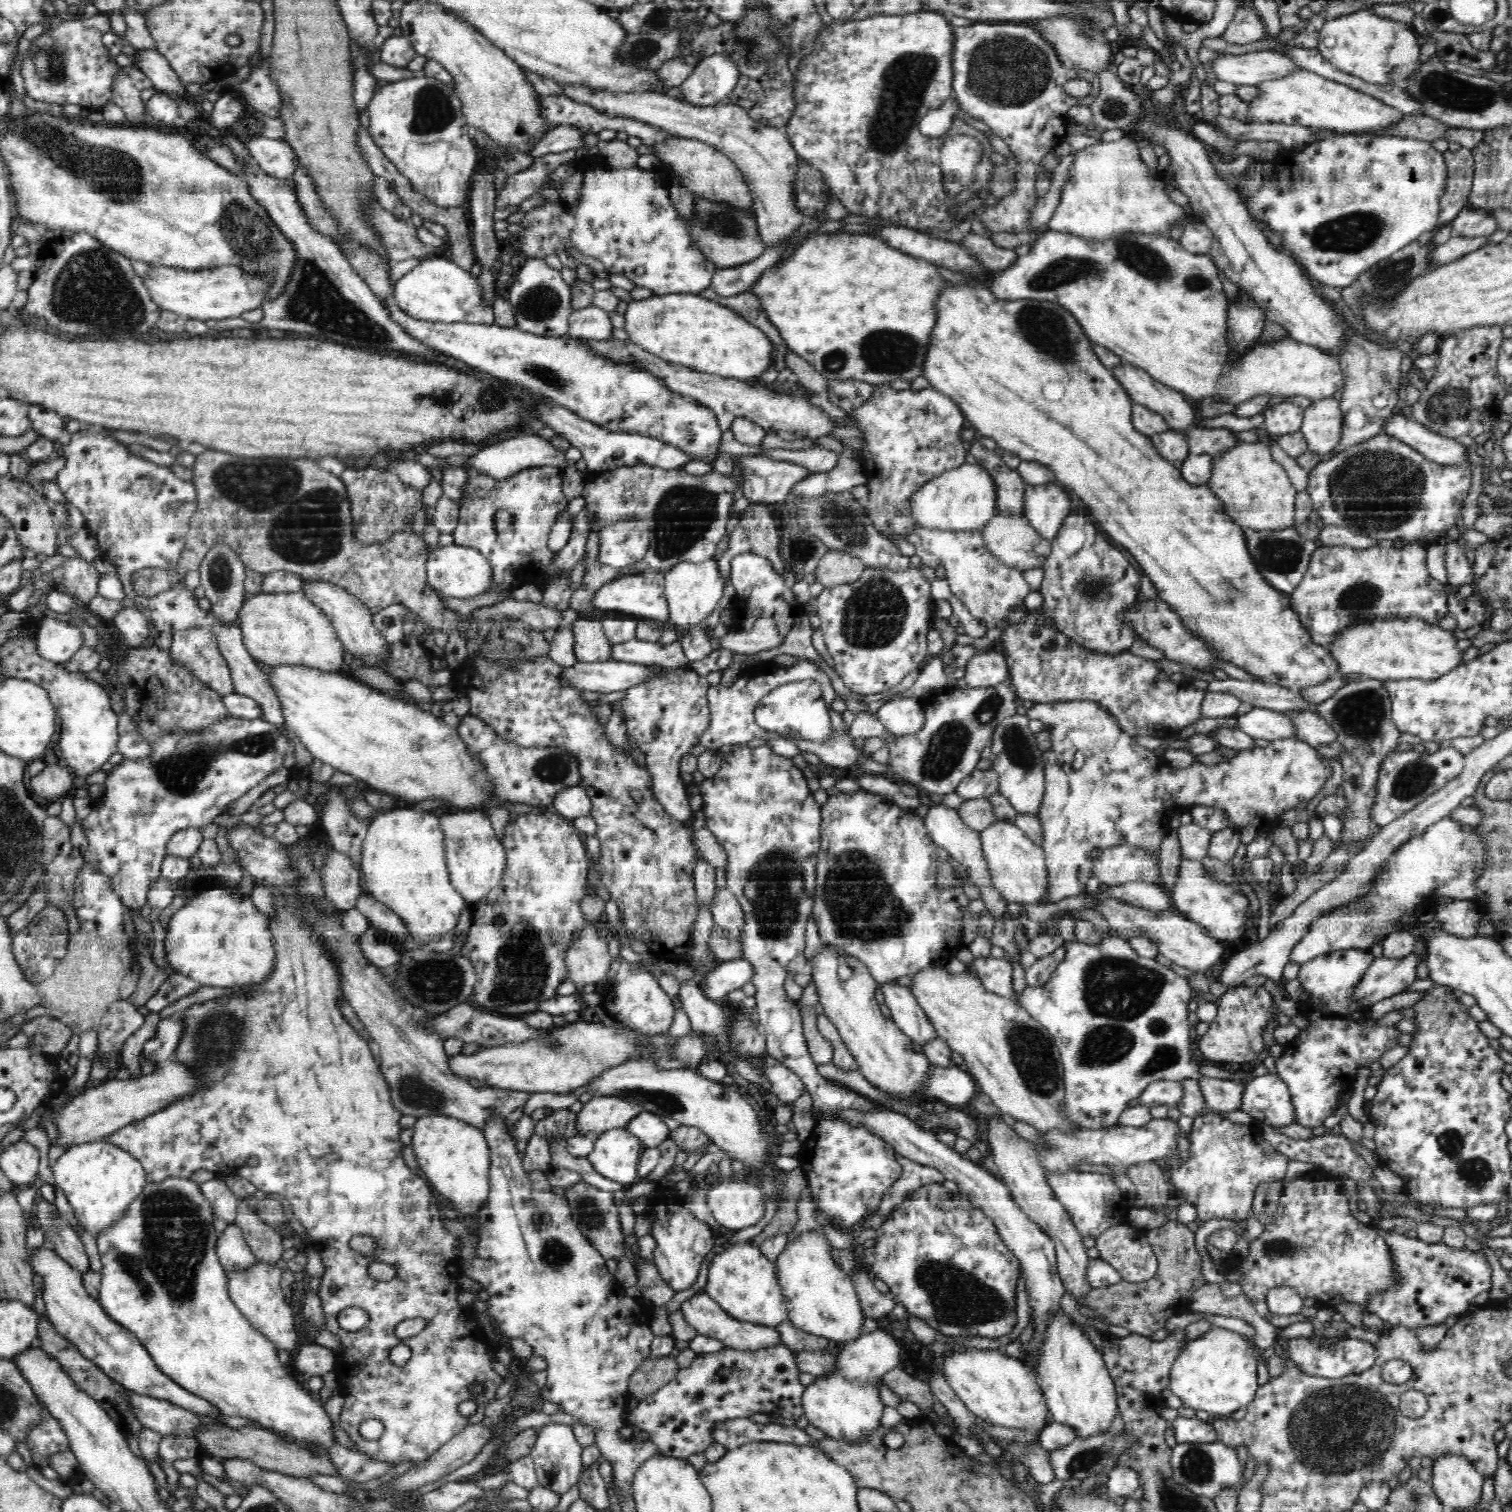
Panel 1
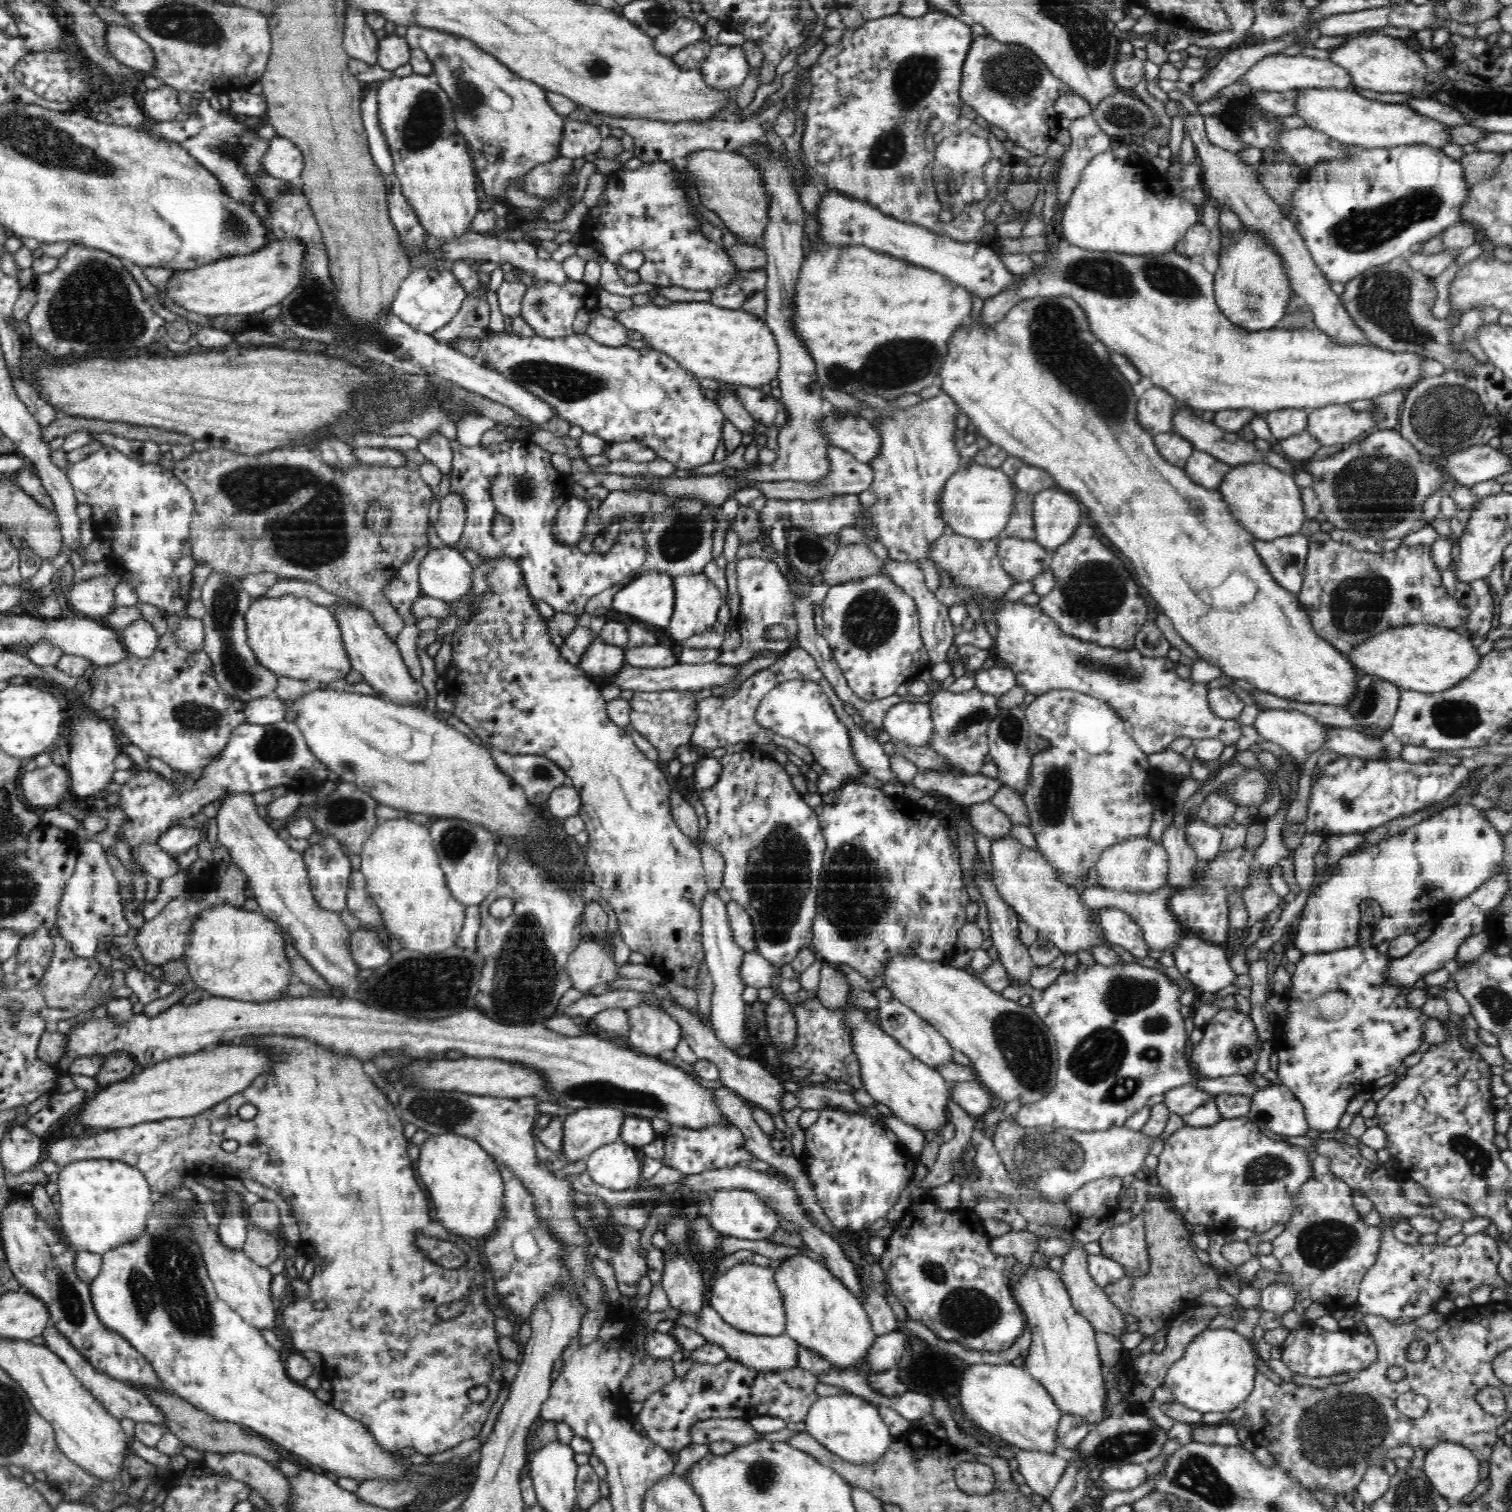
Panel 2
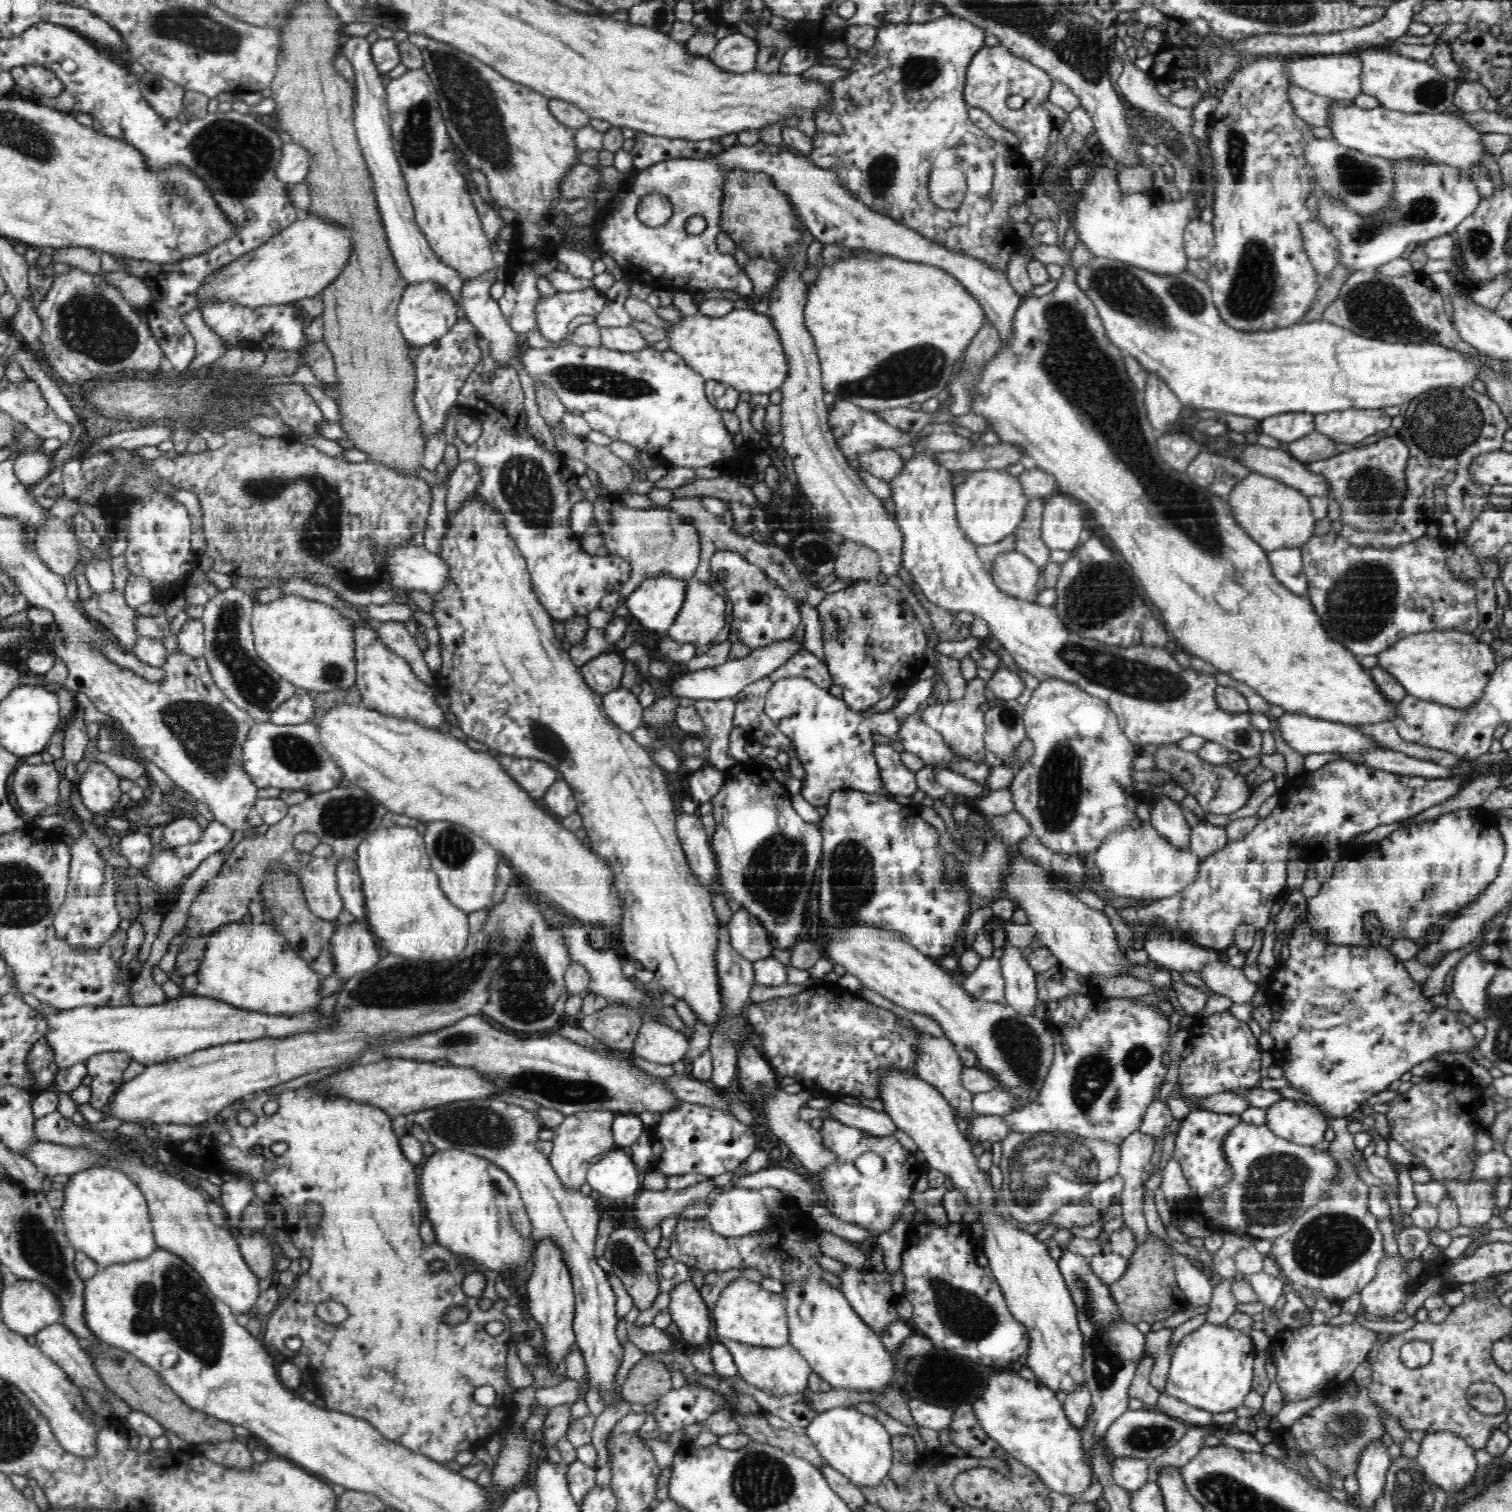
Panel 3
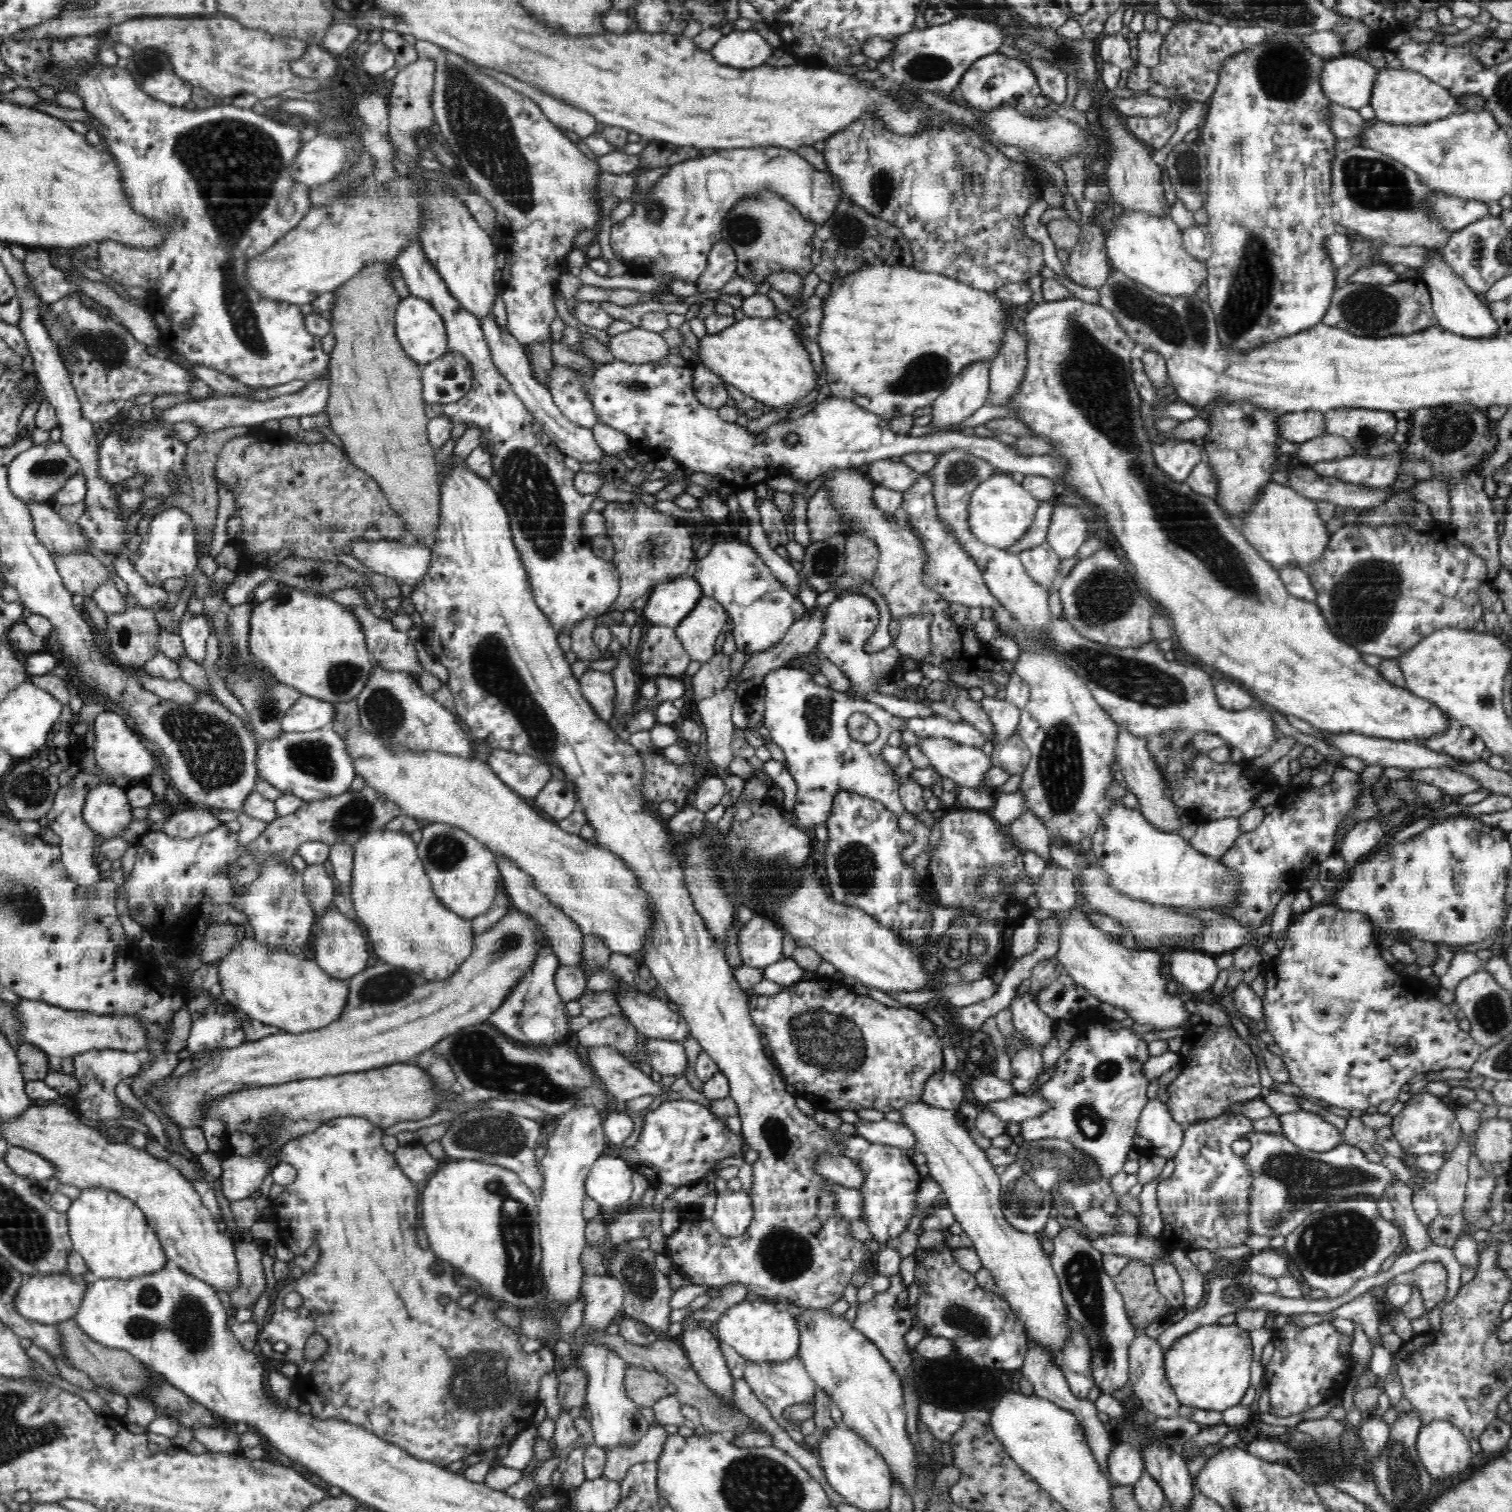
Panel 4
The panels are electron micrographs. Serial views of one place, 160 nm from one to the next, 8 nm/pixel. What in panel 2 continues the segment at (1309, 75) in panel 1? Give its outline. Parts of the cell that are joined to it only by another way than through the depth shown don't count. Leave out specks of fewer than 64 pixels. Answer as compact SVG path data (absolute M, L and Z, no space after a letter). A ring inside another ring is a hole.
M1298 88L1293 98L1293 114L1302 118L1307 126L1325 132L1342 144L1366 145L1367 148L1387 148L1390 145L1428 144L1432 148L1443 149L1450 141L1450 129L1444 123L1424 116L1406 103L1382 103L1366 99L1356 91L1340 88Z

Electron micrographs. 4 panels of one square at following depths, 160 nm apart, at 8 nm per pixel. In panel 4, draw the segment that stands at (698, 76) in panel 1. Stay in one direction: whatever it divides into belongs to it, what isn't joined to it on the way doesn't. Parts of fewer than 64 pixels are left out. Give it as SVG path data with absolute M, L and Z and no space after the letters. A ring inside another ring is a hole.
M752 29L733 30L722 35L709 51L720 64L732 68L756 68L774 54L773 49L758 31Z

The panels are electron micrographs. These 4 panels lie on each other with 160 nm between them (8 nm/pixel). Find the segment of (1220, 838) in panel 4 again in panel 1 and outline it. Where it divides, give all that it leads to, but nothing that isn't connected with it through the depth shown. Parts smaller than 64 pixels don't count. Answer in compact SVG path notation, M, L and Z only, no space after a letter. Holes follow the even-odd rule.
M1192 822L1175 829L1180 839L1182 859L1204 861L1208 857L1213 833Z

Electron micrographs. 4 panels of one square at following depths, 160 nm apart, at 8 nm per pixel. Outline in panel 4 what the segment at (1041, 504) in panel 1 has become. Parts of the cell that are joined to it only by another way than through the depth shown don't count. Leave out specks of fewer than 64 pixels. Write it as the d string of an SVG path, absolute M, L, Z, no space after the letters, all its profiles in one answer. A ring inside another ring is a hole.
M1056 503L1051 510L1047 543L1061 560L1075 557L1087 539L1088 523L1074 505Z

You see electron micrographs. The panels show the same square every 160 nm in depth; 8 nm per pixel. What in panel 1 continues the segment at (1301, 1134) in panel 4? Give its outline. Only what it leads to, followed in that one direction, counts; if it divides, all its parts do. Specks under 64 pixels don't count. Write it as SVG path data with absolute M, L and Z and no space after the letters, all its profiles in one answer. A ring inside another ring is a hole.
M1276 1071L1256 1076L1248 1082L1241 1099L1241 1110L1263 1126L1288 1126L1297 1122L1288 1085Z

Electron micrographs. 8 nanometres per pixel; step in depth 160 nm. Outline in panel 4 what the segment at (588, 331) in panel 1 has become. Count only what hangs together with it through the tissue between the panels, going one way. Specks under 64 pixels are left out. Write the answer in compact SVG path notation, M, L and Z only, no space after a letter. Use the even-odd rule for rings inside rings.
M641 326L628 332L620 332L616 336L609 336L609 350L618 361L638 364L664 360L670 353L670 347L660 333Z

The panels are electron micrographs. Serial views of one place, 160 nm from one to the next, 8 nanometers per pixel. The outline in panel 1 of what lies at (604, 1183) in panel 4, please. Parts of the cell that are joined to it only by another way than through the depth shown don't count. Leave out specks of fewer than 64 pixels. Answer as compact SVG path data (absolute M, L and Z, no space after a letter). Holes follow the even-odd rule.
M619 1125L594 1138L593 1150L587 1155L587 1159L608 1180L629 1187L640 1180L637 1166L643 1149L641 1140L624 1125Z

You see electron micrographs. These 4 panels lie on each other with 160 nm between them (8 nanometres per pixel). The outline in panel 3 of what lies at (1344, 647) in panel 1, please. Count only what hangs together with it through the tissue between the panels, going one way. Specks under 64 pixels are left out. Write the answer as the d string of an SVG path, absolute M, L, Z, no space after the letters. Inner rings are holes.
M1432 630L1400 638L1376 654L1377 666L1402 683L1408 695L1454 708L1467 707L1486 688L1498 657L1490 644L1480 642L1477 633Z

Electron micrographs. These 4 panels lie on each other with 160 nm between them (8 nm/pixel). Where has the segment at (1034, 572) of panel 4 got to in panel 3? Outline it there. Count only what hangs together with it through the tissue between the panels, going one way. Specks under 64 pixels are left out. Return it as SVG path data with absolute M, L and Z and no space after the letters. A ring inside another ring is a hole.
M1034 497L1029 500L1024 512L1024 520L1018 524L1015 550L1028 556L1039 569L1050 563L1050 550L1041 537L1041 522L1044 512L1042 500Z

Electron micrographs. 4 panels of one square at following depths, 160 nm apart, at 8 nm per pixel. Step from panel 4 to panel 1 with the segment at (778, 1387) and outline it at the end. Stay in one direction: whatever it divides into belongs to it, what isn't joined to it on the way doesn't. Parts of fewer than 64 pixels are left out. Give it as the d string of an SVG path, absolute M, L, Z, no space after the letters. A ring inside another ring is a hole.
M700 1291L697 1295L694 1294L694 1296L684 1301L681 1306L680 1310L682 1310L684 1319L698 1332L698 1335L720 1340L724 1348L760 1350L782 1343L780 1334L774 1327L753 1324L750 1321L740 1321L738 1318L730 1316L729 1313L726 1313L726 1310L722 1309L718 1301L704 1291Z

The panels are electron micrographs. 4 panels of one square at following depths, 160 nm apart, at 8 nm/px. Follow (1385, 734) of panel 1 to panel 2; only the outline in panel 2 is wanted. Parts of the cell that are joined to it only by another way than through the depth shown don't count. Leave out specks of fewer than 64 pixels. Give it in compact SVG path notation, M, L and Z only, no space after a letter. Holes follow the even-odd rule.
M1374 675L1357 679L1355 692L1343 710L1350 713L1366 738L1381 740L1391 728L1399 705L1399 686Z

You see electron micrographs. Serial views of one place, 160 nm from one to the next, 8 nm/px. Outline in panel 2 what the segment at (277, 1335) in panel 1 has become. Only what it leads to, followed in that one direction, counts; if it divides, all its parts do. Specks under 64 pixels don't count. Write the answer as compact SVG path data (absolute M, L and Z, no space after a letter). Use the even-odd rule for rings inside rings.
M196 1210L196 1218L188 1220L188 1229L194 1233L194 1239L200 1243L205 1267L217 1295L226 1301L230 1309L238 1313L245 1322L256 1326L259 1330L278 1328L278 1322L276 1322L278 1314L276 1314L276 1308L272 1306L270 1294L272 1272L268 1271L265 1265L252 1260L243 1250L228 1249L228 1246L220 1241L217 1231L210 1229L201 1211Z

